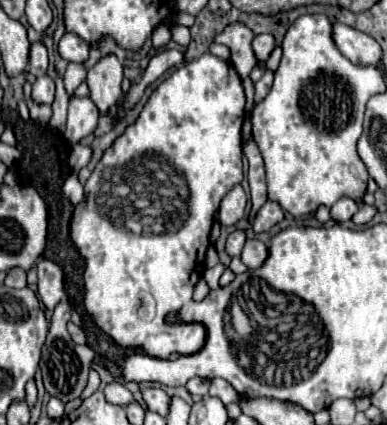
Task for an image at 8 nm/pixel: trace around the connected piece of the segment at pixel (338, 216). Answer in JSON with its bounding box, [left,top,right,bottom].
[332,197,358,223]

